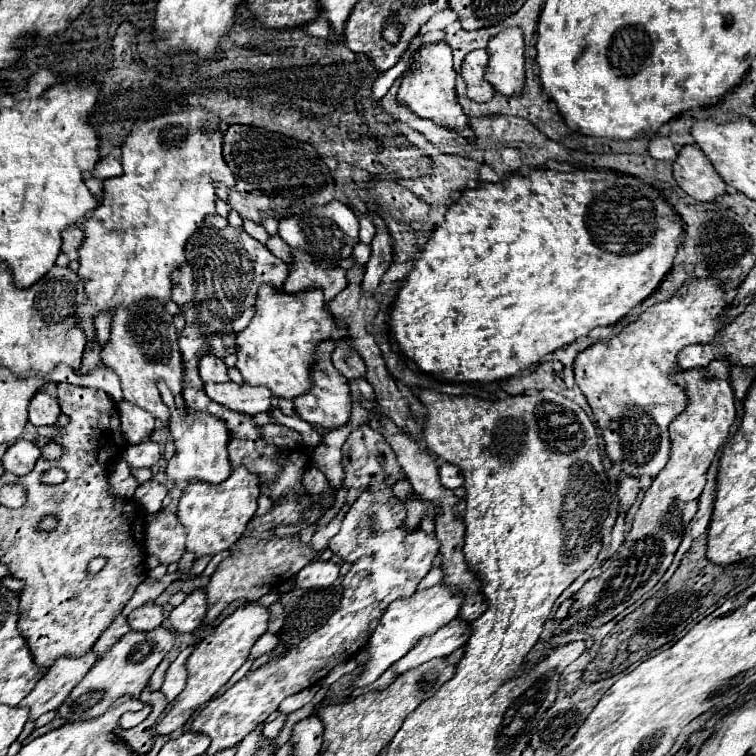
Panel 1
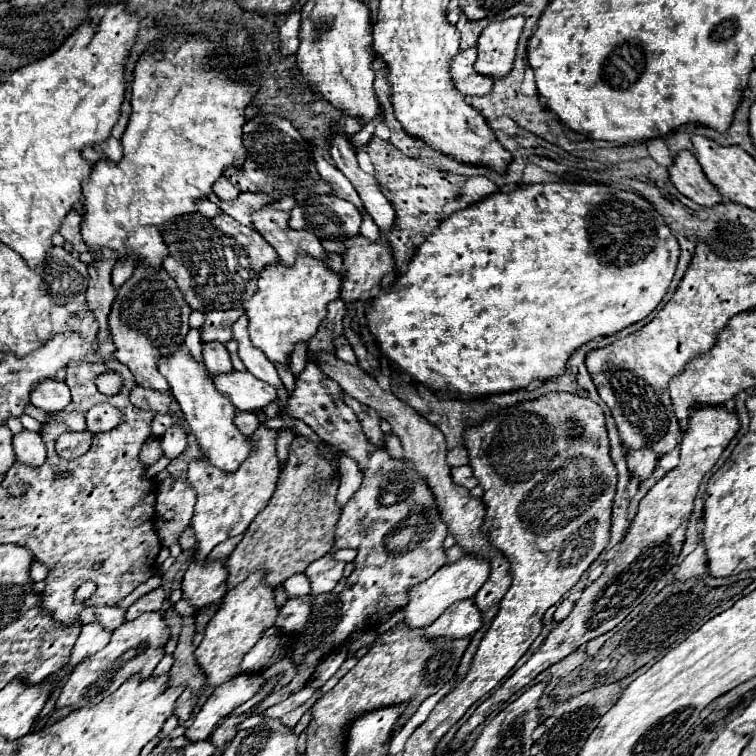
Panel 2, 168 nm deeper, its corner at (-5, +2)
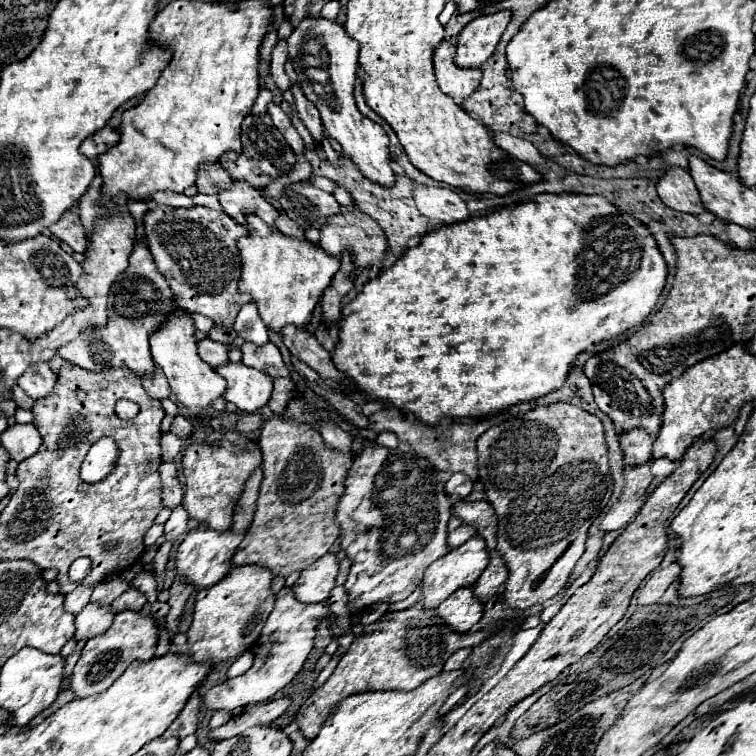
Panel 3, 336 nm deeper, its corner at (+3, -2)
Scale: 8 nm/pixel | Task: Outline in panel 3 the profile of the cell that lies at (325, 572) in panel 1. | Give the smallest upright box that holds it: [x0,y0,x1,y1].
[292,552,338,604]

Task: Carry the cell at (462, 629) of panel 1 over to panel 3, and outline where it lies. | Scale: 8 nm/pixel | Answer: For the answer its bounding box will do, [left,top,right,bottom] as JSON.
[436,588,484,634]

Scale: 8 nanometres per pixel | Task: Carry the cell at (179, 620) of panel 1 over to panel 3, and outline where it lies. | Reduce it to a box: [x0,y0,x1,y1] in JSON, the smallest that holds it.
[176,524,246,590]

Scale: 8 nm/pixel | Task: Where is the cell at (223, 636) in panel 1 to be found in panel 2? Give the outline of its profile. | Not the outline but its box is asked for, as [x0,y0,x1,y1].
[196,572,278,688]

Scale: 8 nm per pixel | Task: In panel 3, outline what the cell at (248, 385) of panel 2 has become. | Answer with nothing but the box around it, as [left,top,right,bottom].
[216,362,272,412]

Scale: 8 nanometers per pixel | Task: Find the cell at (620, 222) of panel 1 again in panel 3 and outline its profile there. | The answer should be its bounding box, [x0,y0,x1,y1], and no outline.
[332,194,666,426]

